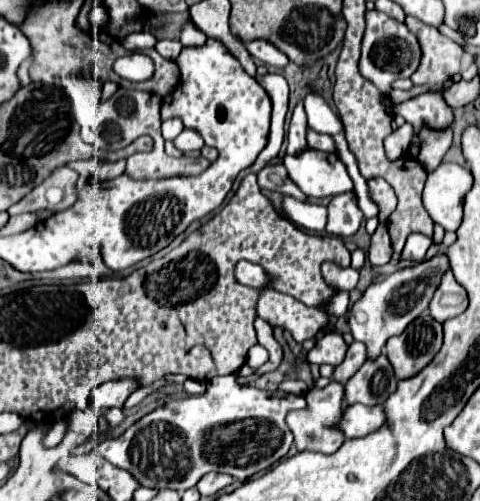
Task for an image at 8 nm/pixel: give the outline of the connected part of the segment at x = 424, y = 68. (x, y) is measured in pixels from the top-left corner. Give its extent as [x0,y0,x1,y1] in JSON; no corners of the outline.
[391,17,463,103]

